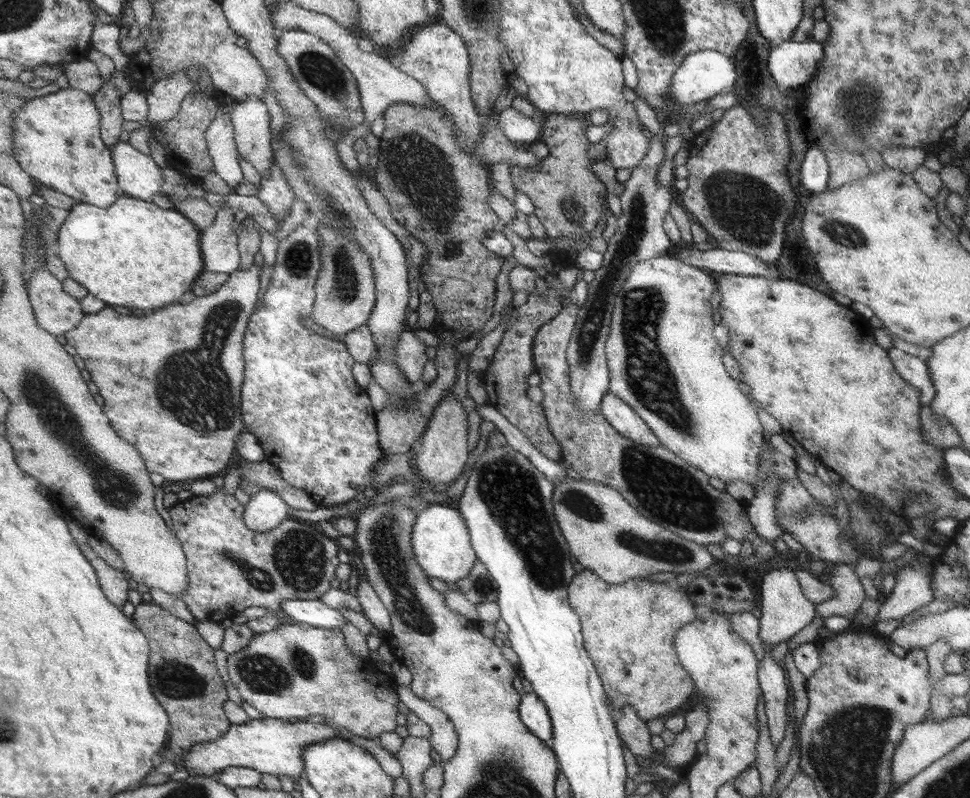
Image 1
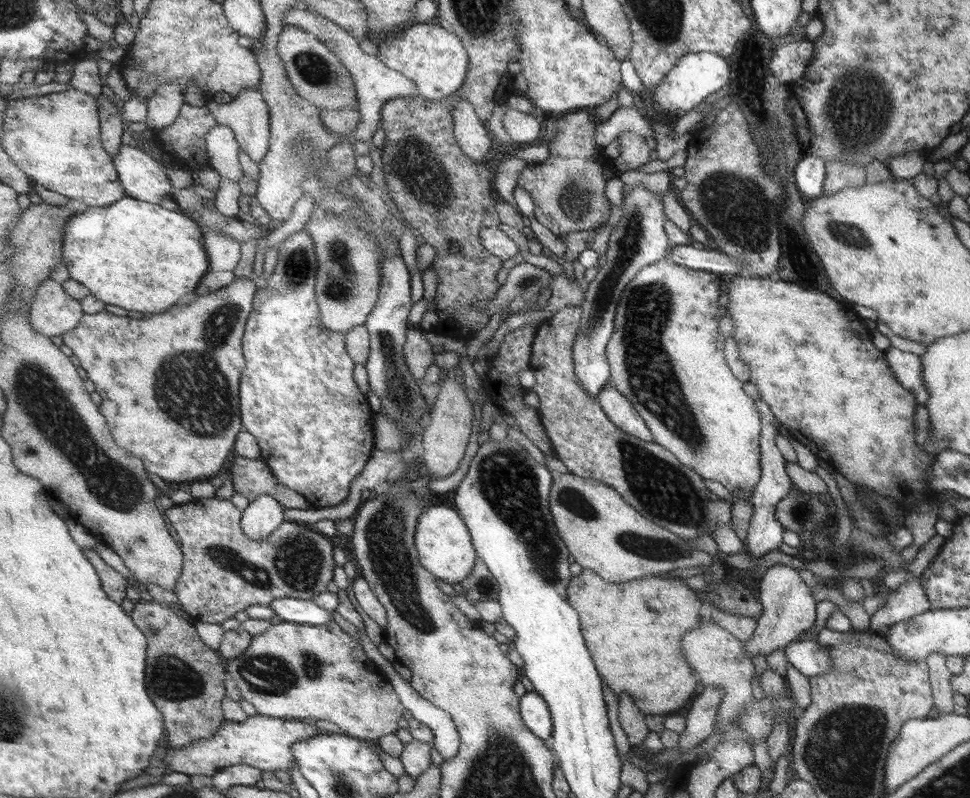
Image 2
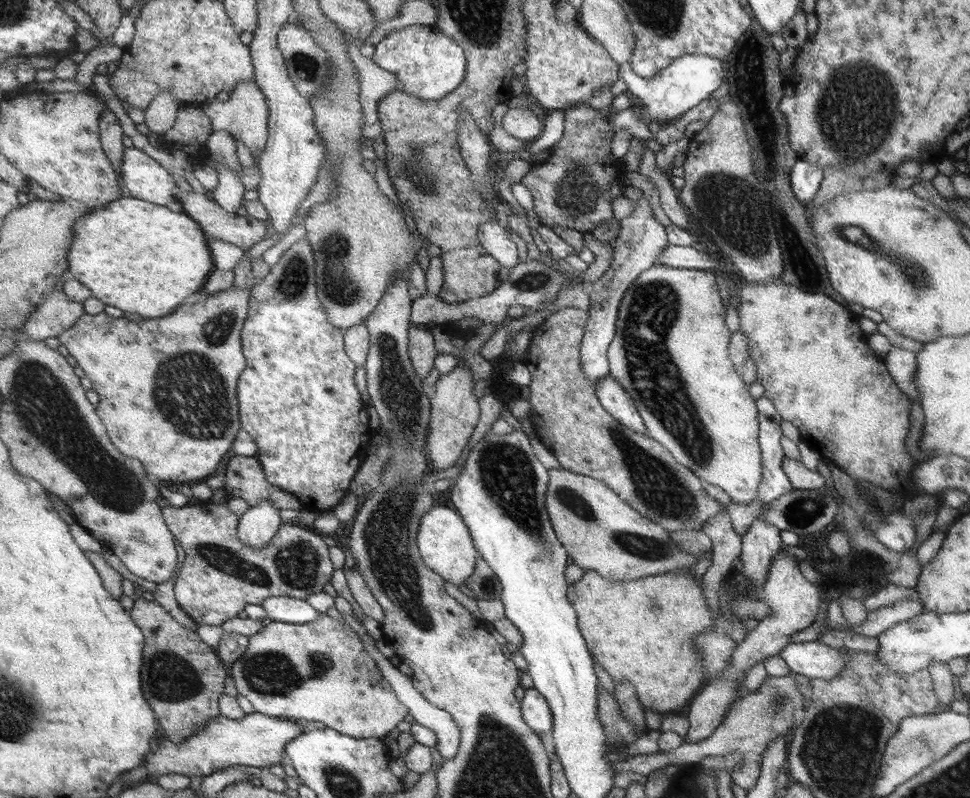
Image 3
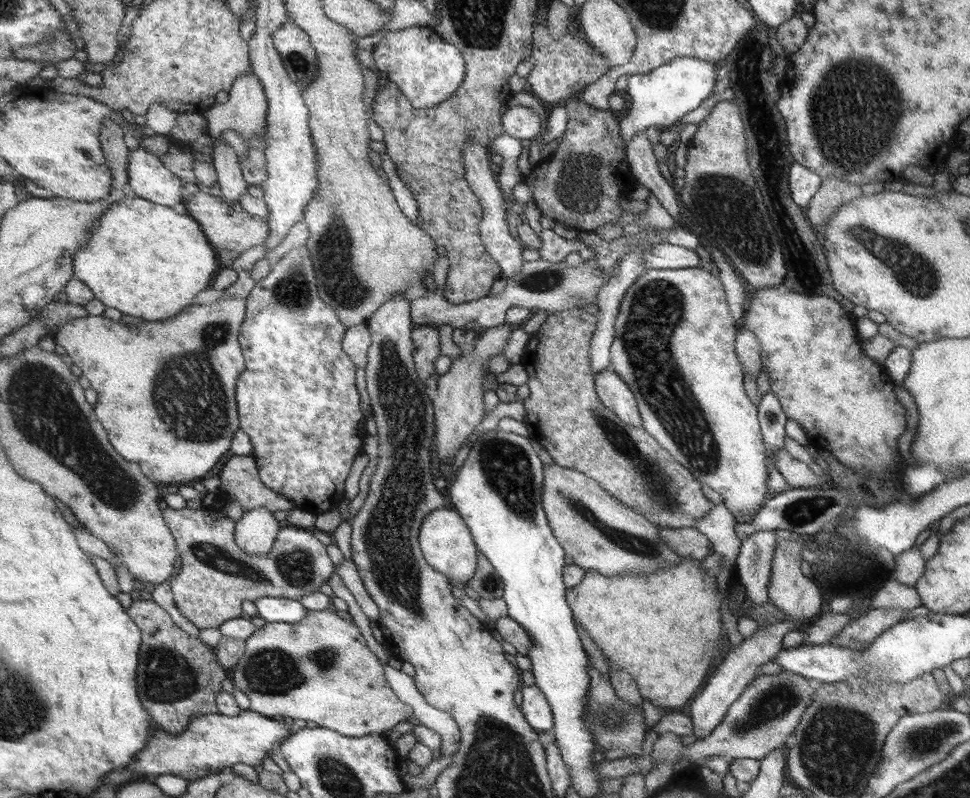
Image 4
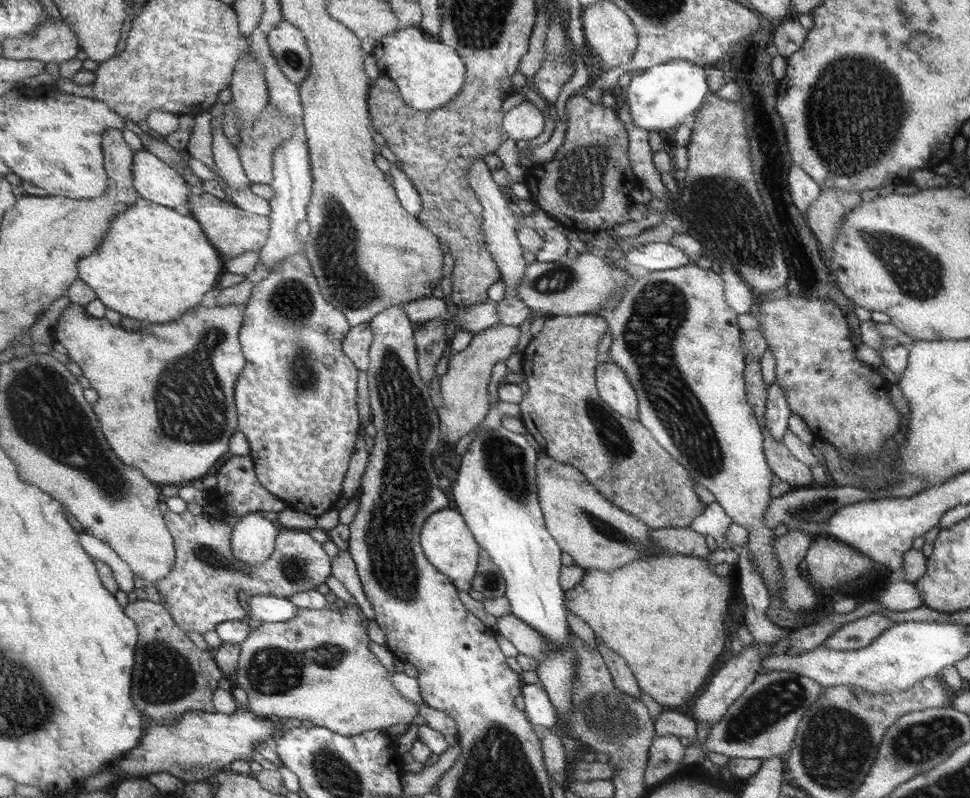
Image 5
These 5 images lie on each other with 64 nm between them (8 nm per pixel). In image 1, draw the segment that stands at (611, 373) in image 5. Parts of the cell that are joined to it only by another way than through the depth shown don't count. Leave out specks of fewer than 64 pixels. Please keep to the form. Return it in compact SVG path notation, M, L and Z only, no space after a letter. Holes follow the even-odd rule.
M608 392L600 402L600 414L608 421L612 428L620 433L620 436L636 444L649 447L660 446L660 442L648 428L648 425L641 420L634 409L629 408L625 401L617 397L615 393Z

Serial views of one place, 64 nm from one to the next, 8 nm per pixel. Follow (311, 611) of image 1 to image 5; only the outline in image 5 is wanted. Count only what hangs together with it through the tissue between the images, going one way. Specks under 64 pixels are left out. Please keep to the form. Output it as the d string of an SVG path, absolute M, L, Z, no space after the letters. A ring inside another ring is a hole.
M249 596L246 600L247 614L251 620L261 623L279 623L291 620L296 615L296 605L289 599L276 596Z

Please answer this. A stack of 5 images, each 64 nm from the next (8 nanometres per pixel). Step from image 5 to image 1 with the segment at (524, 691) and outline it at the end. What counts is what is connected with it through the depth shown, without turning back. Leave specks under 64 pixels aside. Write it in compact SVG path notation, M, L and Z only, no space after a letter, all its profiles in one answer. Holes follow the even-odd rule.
M523 693L520 702L520 716L524 725L533 736L541 740L552 738L552 721L545 709L544 701L535 693Z

